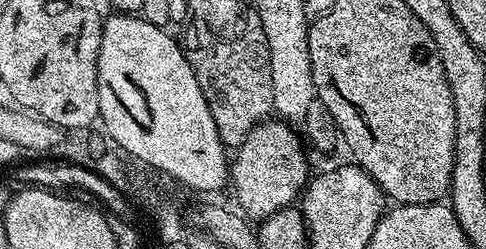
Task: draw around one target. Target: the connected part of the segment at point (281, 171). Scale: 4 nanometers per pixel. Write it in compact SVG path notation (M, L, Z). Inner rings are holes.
M269 118L250 130L246 142L235 149L230 160L230 188L236 191L239 211L259 222L265 216L289 207L303 193L310 179L305 141L291 123Z

